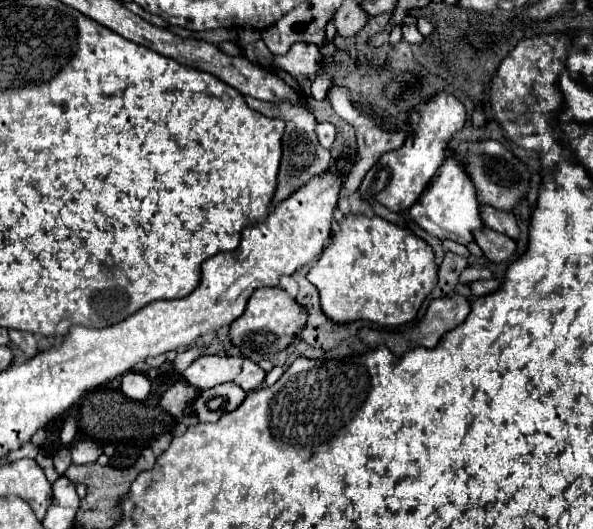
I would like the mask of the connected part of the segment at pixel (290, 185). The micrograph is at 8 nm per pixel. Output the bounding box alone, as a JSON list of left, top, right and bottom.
[244,96,330,202]

